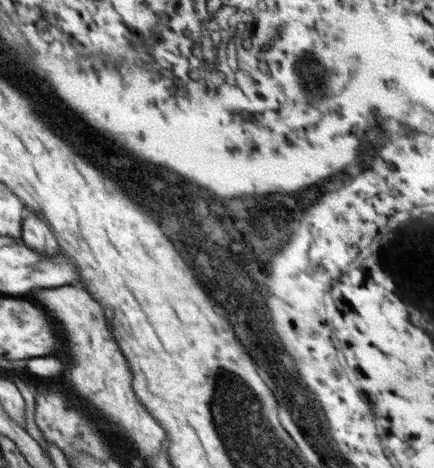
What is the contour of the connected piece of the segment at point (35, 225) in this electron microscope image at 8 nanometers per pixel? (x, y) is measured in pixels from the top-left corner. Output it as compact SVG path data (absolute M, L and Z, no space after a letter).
M25 213L22 219L22 240L32 249L50 255L56 255L60 251L56 235L48 227L48 223L38 217L36 213Z

